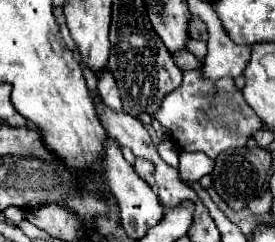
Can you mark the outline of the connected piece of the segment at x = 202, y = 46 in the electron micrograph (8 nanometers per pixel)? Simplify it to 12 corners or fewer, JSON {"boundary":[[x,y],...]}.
{"boundary":[[188,38],[187,48],[196,58],[207,54],[206,42]]}

